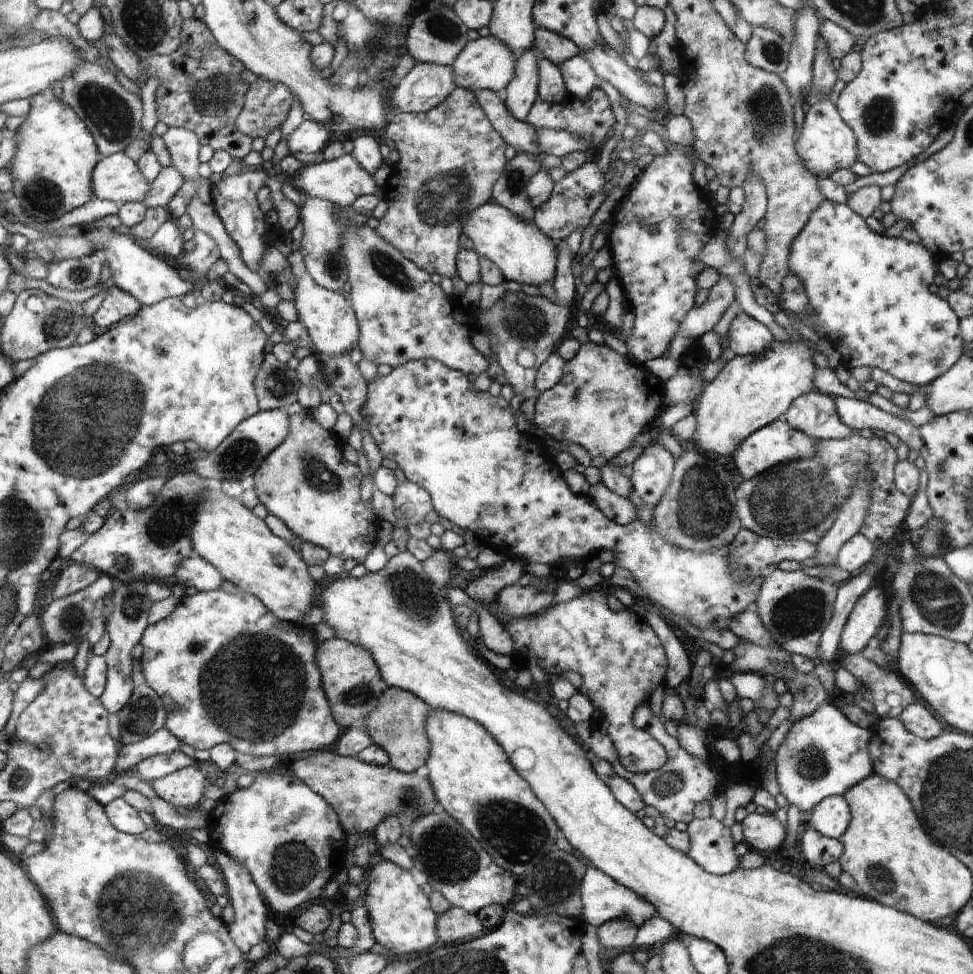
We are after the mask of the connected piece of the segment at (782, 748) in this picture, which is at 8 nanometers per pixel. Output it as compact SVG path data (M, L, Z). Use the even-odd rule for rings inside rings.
M825 702L810 716L794 722L792 729L784 738L784 742L773 753L774 760L776 760L776 777L780 785L780 794L790 804L796 806L800 813L812 812L814 806L824 798L843 796L854 784L858 784L864 778L872 775L872 760L868 754L870 738L872 738L872 728L861 728L850 723L850 720L840 712L837 704Z

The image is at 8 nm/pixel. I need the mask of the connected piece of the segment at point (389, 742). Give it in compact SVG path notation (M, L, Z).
M387 687L377 708L361 722L372 743L388 754L389 766L404 773L412 773L424 771L432 753L432 744L426 728L432 712L429 704L417 698L412 692L402 688Z

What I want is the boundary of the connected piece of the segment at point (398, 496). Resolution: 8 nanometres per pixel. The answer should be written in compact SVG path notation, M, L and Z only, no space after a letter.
M409 481L396 486L392 499L394 514L398 523L404 527L420 524L426 518L426 514L433 510L428 492Z

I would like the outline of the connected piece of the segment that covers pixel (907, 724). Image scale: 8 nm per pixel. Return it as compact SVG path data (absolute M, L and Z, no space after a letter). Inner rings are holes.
M914 702L906 706L899 720L907 732L914 734L920 739L930 740L943 733L942 724L920 702Z

